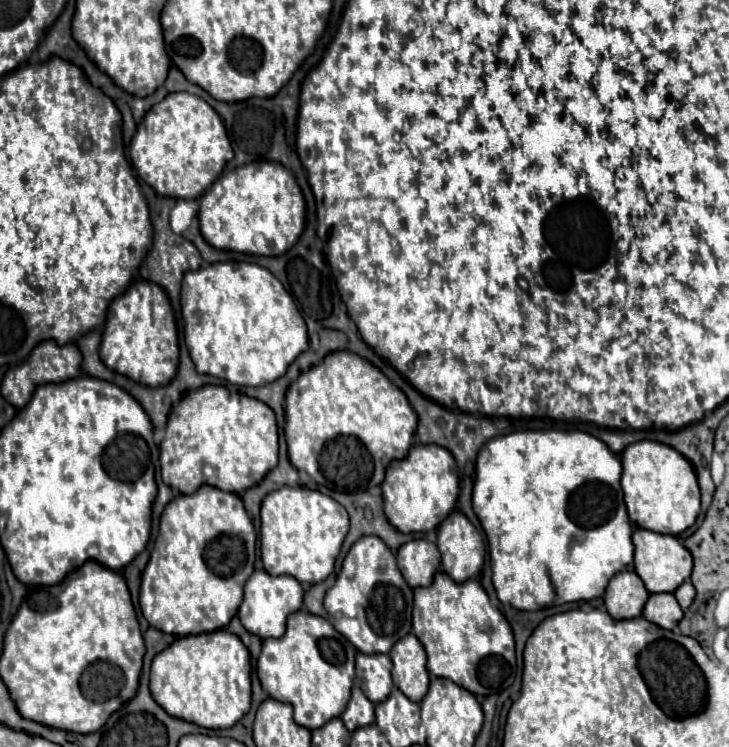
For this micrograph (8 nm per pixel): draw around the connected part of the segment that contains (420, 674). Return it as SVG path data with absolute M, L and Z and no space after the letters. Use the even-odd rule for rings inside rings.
M408 633L392 647L390 659L394 663L394 685L402 689L402 693L406 693L410 701L420 703L430 683L430 675L426 671L426 651L422 649L422 643L412 633Z

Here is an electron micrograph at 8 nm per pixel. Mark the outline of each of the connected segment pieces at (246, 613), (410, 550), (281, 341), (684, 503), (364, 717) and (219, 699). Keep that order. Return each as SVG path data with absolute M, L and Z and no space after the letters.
M254 571L244 585L244 601L238 609L238 617L246 631L258 635L260 639L266 637L282 637L286 629L288 613L296 613L302 609L302 587L294 577L272 577L266 571Z
M414 539L410 543L404 543L398 549L396 559L398 559L398 567L402 569L402 575L406 577L406 583L412 589L430 585L440 565L438 547L426 539Z
M214 263L206 269L186 273L182 281L182 317L184 341L196 371L226 379L232 385L262 387L274 383L308 349L308 329L294 299L266 267L254 263Z
M638 441L622 451L622 489L630 521L642 529L680 535L700 515L700 489L692 465L668 445Z
M360 687L352 689L352 697L348 701L346 711L342 713L342 721L348 731L374 723L374 703L360 691Z
M220 629L196 637L180 637L154 657L150 693L166 713L206 729L228 729L250 709L250 663L242 641Z

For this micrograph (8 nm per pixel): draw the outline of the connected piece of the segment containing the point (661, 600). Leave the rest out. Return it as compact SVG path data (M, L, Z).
M654 593L644 607L644 617L662 629L674 629L682 615L684 613L672 593Z

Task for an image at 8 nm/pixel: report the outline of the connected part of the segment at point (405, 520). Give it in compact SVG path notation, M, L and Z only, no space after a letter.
M414 445L408 457L388 465L382 483L384 513L402 533L426 533L436 529L450 513L458 499L458 475L452 453L440 445Z

